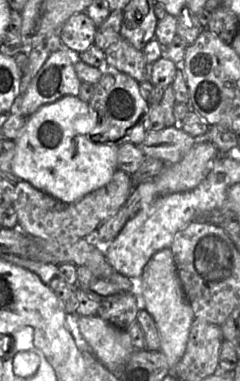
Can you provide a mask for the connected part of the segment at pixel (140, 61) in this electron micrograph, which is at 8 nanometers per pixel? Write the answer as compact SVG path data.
M119 36L105 50L105 65L114 67L137 82L151 81L150 64L147 63L142 50L136 49L128 41Z

